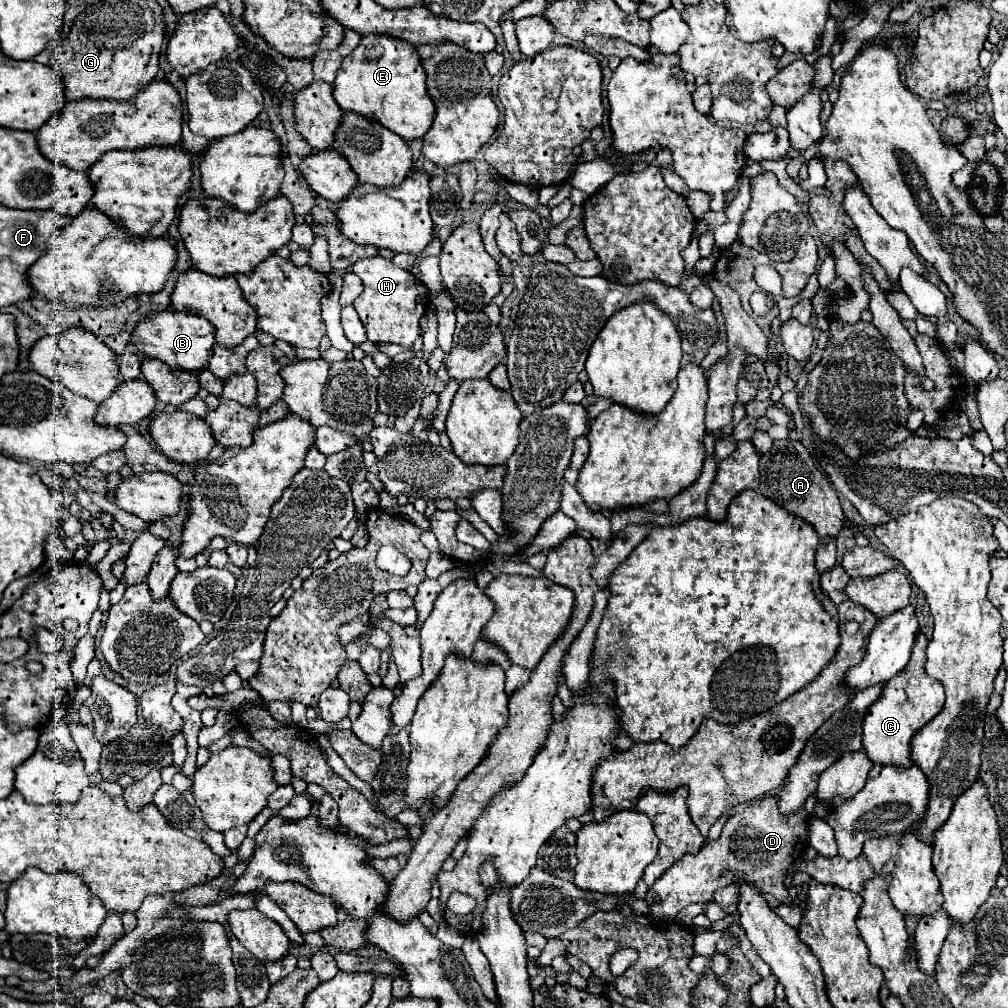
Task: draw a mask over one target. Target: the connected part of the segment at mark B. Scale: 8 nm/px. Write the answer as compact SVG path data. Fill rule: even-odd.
M165 309L159 313L157 311L147 313L133 329L131 343L135 345L135 351L139 355L159 359L173 369L201 371L207 367L209 357L213 355L215 335L213 335L213 325L207 319L201 319L201 315L193 315L191 311Z

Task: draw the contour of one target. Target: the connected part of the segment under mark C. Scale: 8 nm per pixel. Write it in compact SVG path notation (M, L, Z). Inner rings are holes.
M917 633L911 661L905 665L905 669L899 675L889 679L881 697L865 713L863 749L873 763L909 769L913 765L913 761L911 761L913 735L917 735L917 731L921 731L929 721L933 721L933 717L943 709L945 691L943 691L941 683L937 683L937 679L925 675L927 643L929 643L927 637L923 633Z

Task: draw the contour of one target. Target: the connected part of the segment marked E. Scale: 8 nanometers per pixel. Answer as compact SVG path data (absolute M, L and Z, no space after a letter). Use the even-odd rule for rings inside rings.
M365 35L357 49L343 59L333 89L335 101L343 111L373 119L405 141L423 137L435 117L435 105L425 87L425 71L417 47L403 39Z

